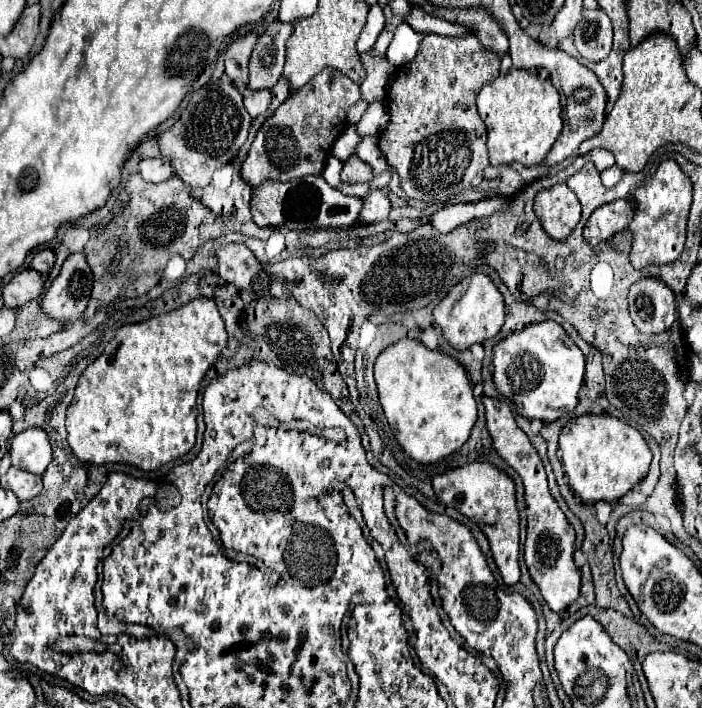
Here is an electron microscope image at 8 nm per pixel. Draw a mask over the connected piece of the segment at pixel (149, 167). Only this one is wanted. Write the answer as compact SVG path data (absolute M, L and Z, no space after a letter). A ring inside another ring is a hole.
M159 156L159 158L143 158L139 162L139 174L145 182L159 184L159 182L165 182L167 178L171 178L173 170L169 168L169 162Z

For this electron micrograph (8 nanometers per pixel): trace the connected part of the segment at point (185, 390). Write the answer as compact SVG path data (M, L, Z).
M195 298L187 304L183 304L181 308L177 310L171 310L167 314L159 314L159 316L153 316L145 322L139 322L139 324L127 324L123 326L117 336L107 344L105 352L93 362L87 366L87 370L81 374L79 378L79 384L75 388L75 396L73 396L73 402L69 404L69 410L67 410L67 442L73 450L73 454L83 460L83 462L91 462L91 464L109 464L109 462L121 462L121 464L129 464L129 466L137 466L145 472L151 472L151 470L157 470L159 466L171 462L171 460L177 460L181 456L185 456L193 444L195 444L195 432L197 432L197 394L199 394L199 388L201 388L201 380L205 378L205 374L209 372L209 368L215 364L215 360L219 358L219 352L221 352L221 346L225 346L227 342L227 332L225 332L225 324L221 320L221 314L215 306L215 300L211 298Z

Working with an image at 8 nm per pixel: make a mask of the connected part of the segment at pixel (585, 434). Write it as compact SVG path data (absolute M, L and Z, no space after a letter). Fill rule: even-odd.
M585 414L585 416L577 416L571 422L565 424L565 428L559 434L559 448L563 450L561 462L563 462L563 470L569 478L569 486L571 490L583 500L583 504L597 504L597 502L617 502L619 498L623 498L635 484L639 484L647 472L649 472L649 464L651 464L651 450L645 442L645 438L639 434L639 430L627 426L625 422L617 420L615 416L609 414Z

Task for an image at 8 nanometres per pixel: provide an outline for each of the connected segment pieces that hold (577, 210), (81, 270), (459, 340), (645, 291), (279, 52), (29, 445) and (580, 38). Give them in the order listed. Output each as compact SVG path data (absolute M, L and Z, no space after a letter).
M565 184L541 190L535 196L535 214L553 240L567 240L581 218L581 204Z
M71 254L63 264L61 274L51 282L47 294L41 298L39 310L61 324L81 320L91 296L91 284L93 274L85 262L85 254Z
M473 274L451 288L451 292L437 304L433 310L435 326L441 328L445 342L455 350L467 350L473 344L481 344L489 338L495 338L505 322L505 304L503 296L485 274Z
M641 278L629 290L629 312L639 332L647 336L663 334L677 320L675 294L661 280Z
M275 20L259 38L249 64L249 88L271 90L281 78L285 64L285 46L293 34L293 24L281 24Z
M29 428L17 434L11 440L9 454L13 458L13 466L41 476L51 462L51 444L45 430Z
M585 10L583 20L575 28L573 40L583 58L593 62L605 60L611 52L613 40L609 16L605 16L603 10Z

